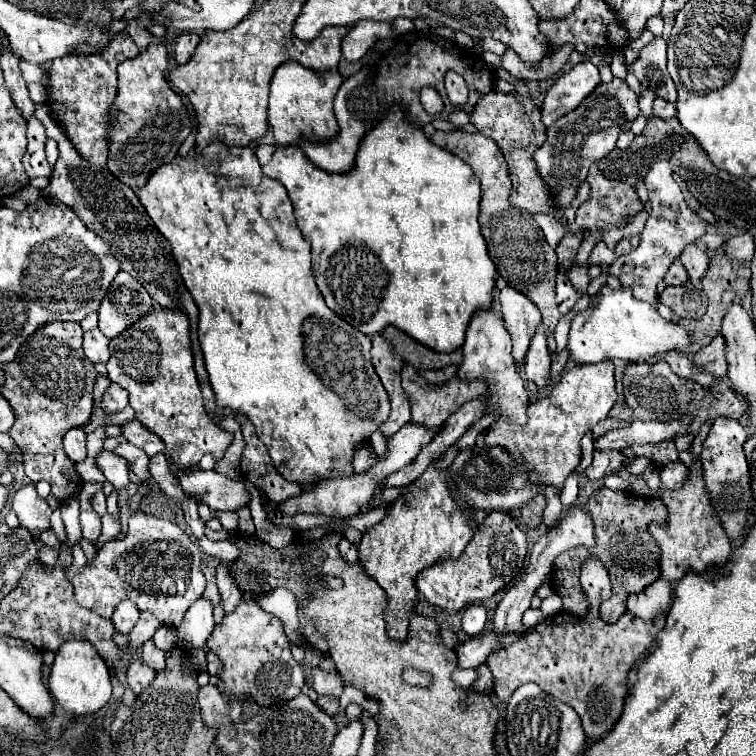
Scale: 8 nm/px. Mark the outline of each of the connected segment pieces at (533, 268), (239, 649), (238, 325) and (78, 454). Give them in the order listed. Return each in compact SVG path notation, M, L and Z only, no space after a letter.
M437 130L431 136L431 140L433 140L433 144L453 152L463 162L467 162L473 168L475 176L481 178L483 198L481 198L479 224L481 224L481 232L487 240L489 256L495 262L497 272L501 276L505 276L513 288L517 288L519 292L523 292L529 300L533 300L537 304L537 308L543 314L543 326L545 326L549 350L555 352L553 330L555 330L559 316L561 316L557 310L557 302L555 302L557 256L555 256L555 250L547 244L547 240L545 240L541 228L535 224L535 220L531 216L525 216L525 214L515 214L515 208L509 204L511 178L509 178L507 162L505 162L501 148L497 146L497 142L489 140L487 136L483 136L479 132L469 134L463 130L455 130L455 132Z
M241 600L231 614L225 614L223 622L215 626L207 638L207 646L223 660L223 672L219 674L219 690L237 698L253 696L261 706L277 704L297 696L305 684L303 668L291 654L291 640L283 630L283 622L261 610L255 600Z
M215 140L201 154L195 154L195 148L193 148L187 156L177 156L173 162L157 168L147 178L145 186L135 190L135 194L137 194L139 202L143 204L143 208L147 210L149 218L153 220L155 228L171 244L171 252L177 262L183 284L191 292L191 296L199 308L199 342L201 342L205 366L209 372L209 382L213 386L217 404L221 408L231 408L233 412L245 414L255 424L255 432L261 438L261 442L267 446L269 456L271 456L275 468L279 470L279 474L291 482L303 484L305 490L311 490L313 484L323 478L353 474L353 466L351 466L353 448L357 444L365 442L371 436L371 432L375 432L377 426L387 420L389 398L387 398L387 392L381 386L381 380L371 364L371 354L369 354L371 338L361 334L357 328L347 324L337 314L333 314L327 308L321 292L315 286L315 278L311 274L311 264L309 264L311 262L309 244L303 240L303 236L295 224L293 206L291 206L287 190L279 182L271 180L269 176L265 176L261 172L261 164L249 146L241 146L241 148L227 146L219 140Z
M83 428L69 430L69 432L63 436L63 448L65 448L65 454L67 454L73 462L85 460L85 456L87 456L87 450L85 450L85 430L83 430Z

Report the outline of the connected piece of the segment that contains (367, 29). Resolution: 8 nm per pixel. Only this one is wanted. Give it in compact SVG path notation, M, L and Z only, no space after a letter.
M361 20L357 22L351 32L343 38L343 58L347 62L357 62L375 42L393 38L391 24L387 22L375 22L375 20Z

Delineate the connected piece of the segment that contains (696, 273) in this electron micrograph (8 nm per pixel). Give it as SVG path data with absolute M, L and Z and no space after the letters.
M691 244L689 248L685 248L685 252L681 256L681 262L687 268L689 280L693 284L699 284L705 278L707 270L709 270L709 256L697 244Z

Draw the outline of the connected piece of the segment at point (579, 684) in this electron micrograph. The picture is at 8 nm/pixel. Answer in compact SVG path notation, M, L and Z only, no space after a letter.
M595 556L583 564L581 584L589 598L587 618L557 612L529 630L525 640L519 640L501 652L493 652L487 664L495 676L493 690L503 702L509 702L521 684L535 682L551 696L567 702L579 714L589 740L597 742L609 734L621 718L627 696L627 674L657 638L665 616L661 614L653 622L643 622L641 618L625 612L617 624L603 622L597 610L601 601L610 597L611 582L605 566Z

